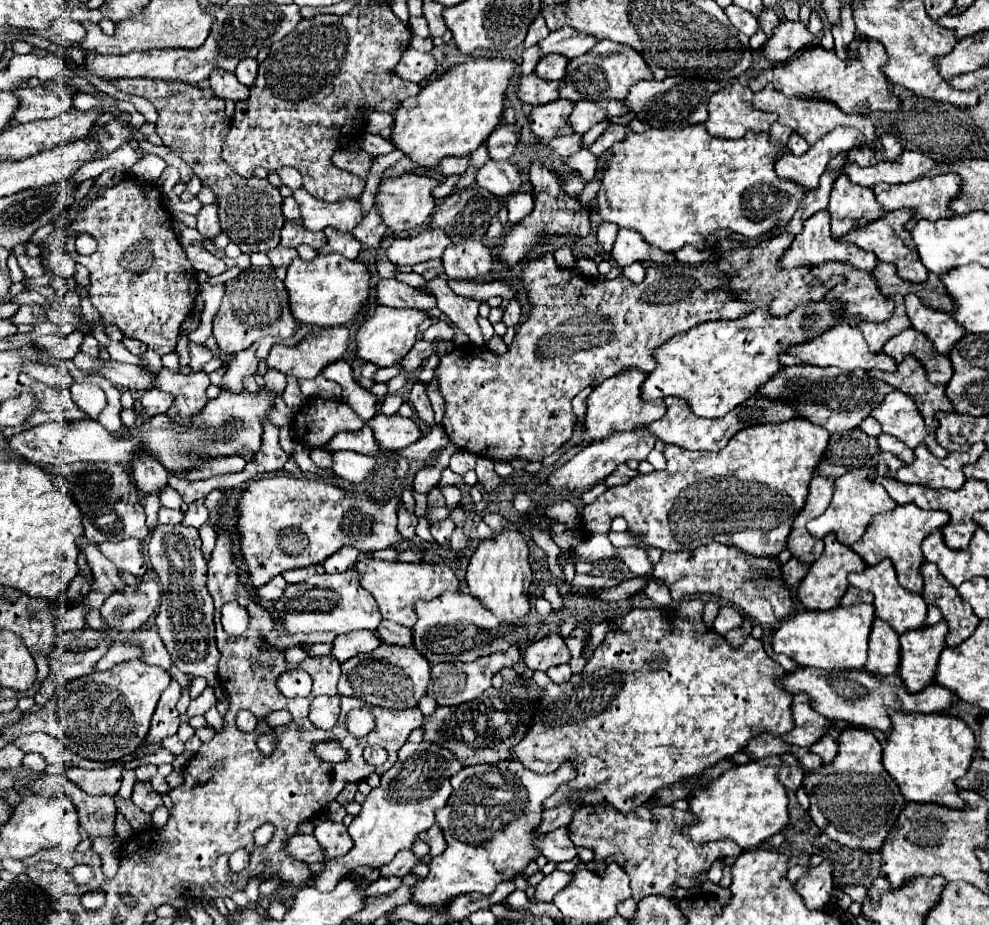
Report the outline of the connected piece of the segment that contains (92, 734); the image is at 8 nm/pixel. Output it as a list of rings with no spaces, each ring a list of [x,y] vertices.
[[[141,660],[115,664],[105,672],[93,672],[57,688],[55,696],[39,712],[27,712],[19,722],[5,728],[3,738],[13,742],[23,734],[45,732],[83,758],[97,762],[121,760],[143,744],[159,696],[169,682],[167,670]]]

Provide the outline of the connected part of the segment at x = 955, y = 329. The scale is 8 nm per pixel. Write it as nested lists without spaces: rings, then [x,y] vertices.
[[[915,294],[905,296],[905,308],[913,328],[923,332],[941,354],[949,354],[955,344],[967,334],[967,330],[963,330],[951,312],[939,312],[931,306],[925,306],[923,300],[919,300]]]

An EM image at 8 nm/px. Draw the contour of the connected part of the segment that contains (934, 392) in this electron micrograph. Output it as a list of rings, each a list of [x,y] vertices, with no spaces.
[[[907,356],[895,372],[881,372],[875,370],[875,376],[891,386],[895,386],[897,390],[909,394],[915,398],[927,426],[931,430],[939,428],[939,420],[937,420],[937,412],[945,410],[951,402],[945,396],[945,386],[943,384],[931,384],[927,380],[927,370],[923,366],[923,362],[919,362],[915,356]]]

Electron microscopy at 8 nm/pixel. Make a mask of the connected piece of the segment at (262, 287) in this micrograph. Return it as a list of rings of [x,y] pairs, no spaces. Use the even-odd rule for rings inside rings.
[[[249,266],[235,280],[229,280],[225,298],[213,320],[213,336],[219,344],[219,350],[225,354],[237,354],[241,350],[247,350],[261,336],[291,338],[297,334],[299,328],[301,324],[291,314],[287,288],[269,266]]]

